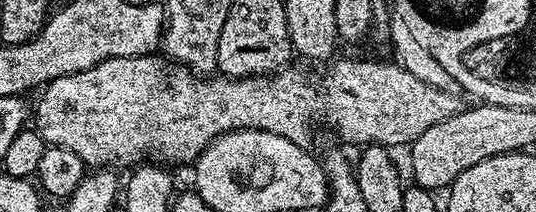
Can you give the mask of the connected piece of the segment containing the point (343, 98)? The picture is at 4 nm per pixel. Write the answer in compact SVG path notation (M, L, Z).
M140 54L134 58L108 58L86 70L59 76L40 91L42 94L37 102L37 110L35 106L37 133L43 136L48 145L71 148L75 156L85 161L86 167L117 168L117 165L121 165L133 168L146 160L157 164L193 164L217 137L232 130L262 130L286 137L301 147L308 147L313 138L313 129L320 122L326 122L343 141L350 142L356 148L370 144L405 148L419 140L427 128L434 127L449 116L455 116L463 109L462 99L458 95L439 92L439 88L423 84L423 80L411 76L411 72L392 61L372 62L365 58L362 62L352 62L345 58L342 62L334 61L325 68L330 70L317 75L290 65L264 76L227 78L195 76L192 70L181 63L157 57Z

